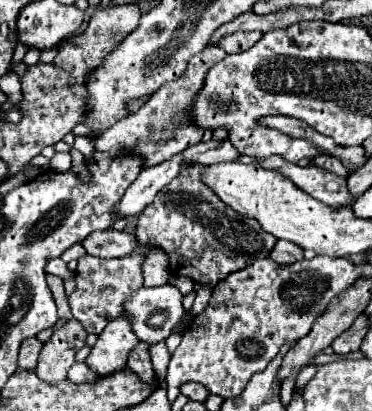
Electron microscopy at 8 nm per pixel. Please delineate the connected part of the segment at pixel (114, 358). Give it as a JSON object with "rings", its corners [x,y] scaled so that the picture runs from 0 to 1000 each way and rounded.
{"rings":[[[323,766],[301,776],[301,786],[290,786],[263,815],[263,830],[231,873],[231,888],[269,912],[296,912],[339,893],[339,873],[371,835],[376,825],[360,815],[349,776],[339,776],[339,766]]]}

